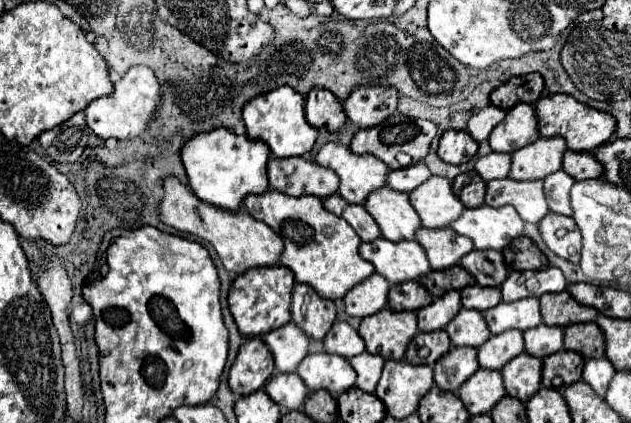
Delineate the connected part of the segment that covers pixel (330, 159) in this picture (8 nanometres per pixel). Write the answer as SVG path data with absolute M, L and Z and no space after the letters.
M326 144L316 162L334 170L340 178L338 194L350 204L364 204L368 194L380 190L386 184L390 168L374 156L358 156L342 144Z

